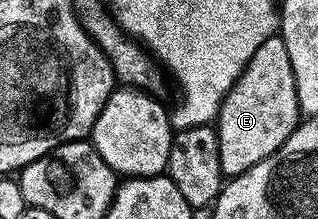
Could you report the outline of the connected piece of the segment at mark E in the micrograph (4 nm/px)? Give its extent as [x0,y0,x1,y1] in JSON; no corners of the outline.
[217,35,300,179]

